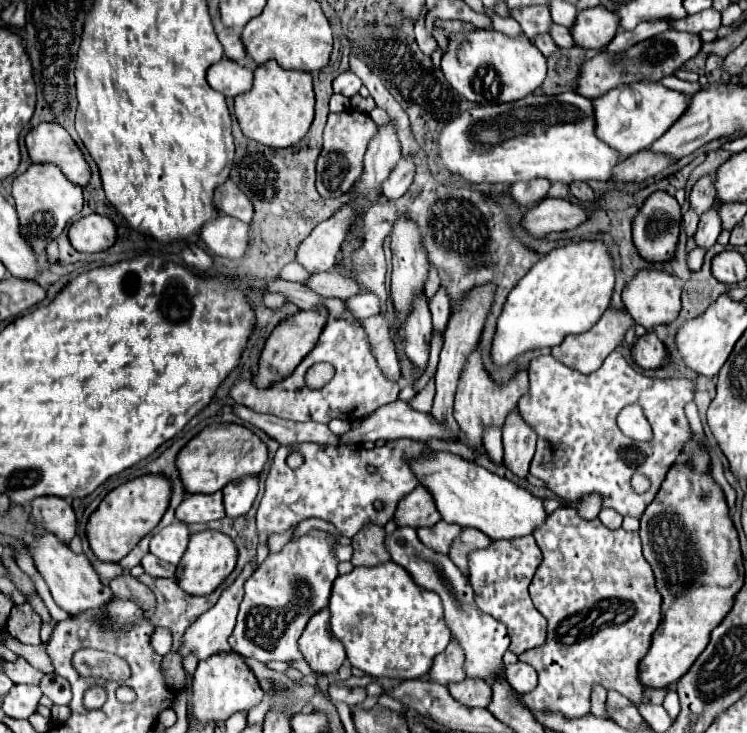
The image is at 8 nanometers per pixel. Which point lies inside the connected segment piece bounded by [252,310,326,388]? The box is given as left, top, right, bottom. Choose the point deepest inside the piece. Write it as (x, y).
(295, 337)

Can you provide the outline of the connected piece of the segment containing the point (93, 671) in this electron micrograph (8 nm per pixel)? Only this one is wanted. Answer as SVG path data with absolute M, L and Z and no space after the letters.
M82 648L73 656L73 666L82 677L99 677L105 680L126 680L130 666L120 658L94 648Z

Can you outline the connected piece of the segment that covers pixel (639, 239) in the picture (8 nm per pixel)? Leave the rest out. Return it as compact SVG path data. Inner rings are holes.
M654 192L644 202L644 206L640 208L640 212L636 214L634 224L632 224L634 246L636 246L638 254L646 262L652 262L652 264L664 264L664 262L672 260L676 246L678 246L680 222L682 222L682 214L680 214L680 204L676 202L676 198L670 196L668 192Z

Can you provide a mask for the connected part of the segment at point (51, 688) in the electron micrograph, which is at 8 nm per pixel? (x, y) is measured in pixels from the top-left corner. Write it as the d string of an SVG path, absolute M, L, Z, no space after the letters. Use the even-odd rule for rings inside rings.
M46 674L40 682L40 690L44 696L48 696L54 704L68 704L72 700L70 684L66 678L56 674Z

